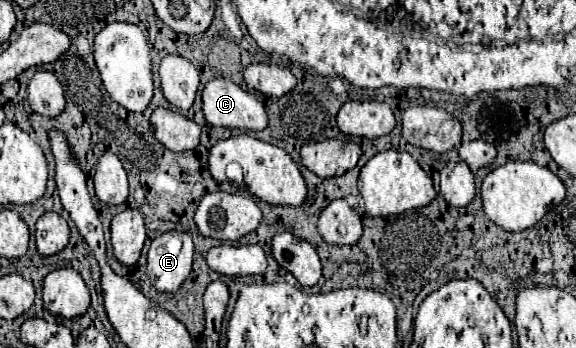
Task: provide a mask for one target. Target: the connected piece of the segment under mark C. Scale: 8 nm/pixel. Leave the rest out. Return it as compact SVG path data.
M214 78L204 86L202 110L210 126L262 130L268 124L264 104L228 78Z

